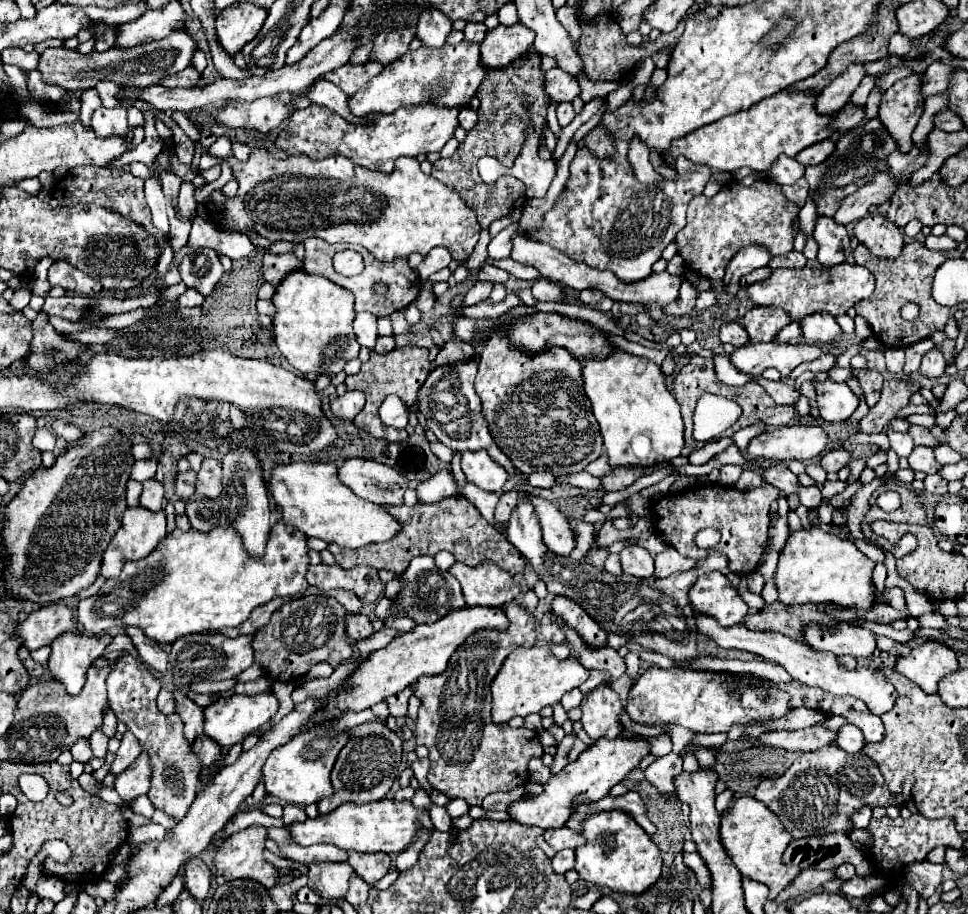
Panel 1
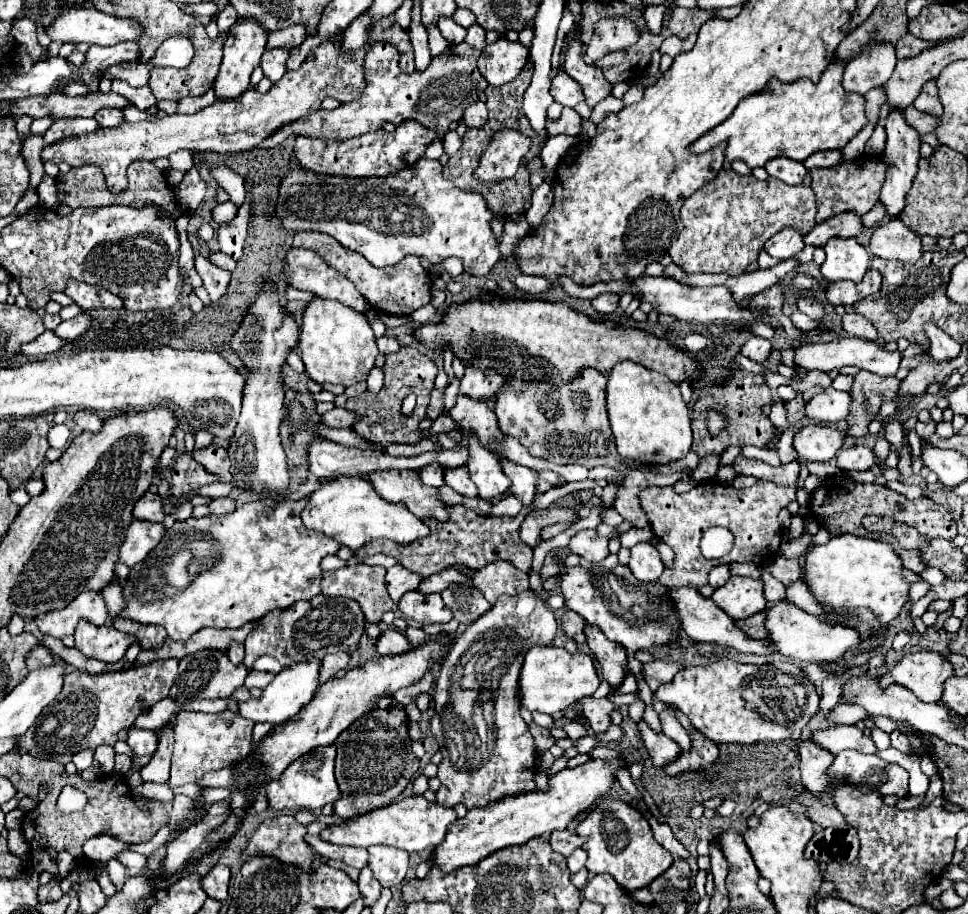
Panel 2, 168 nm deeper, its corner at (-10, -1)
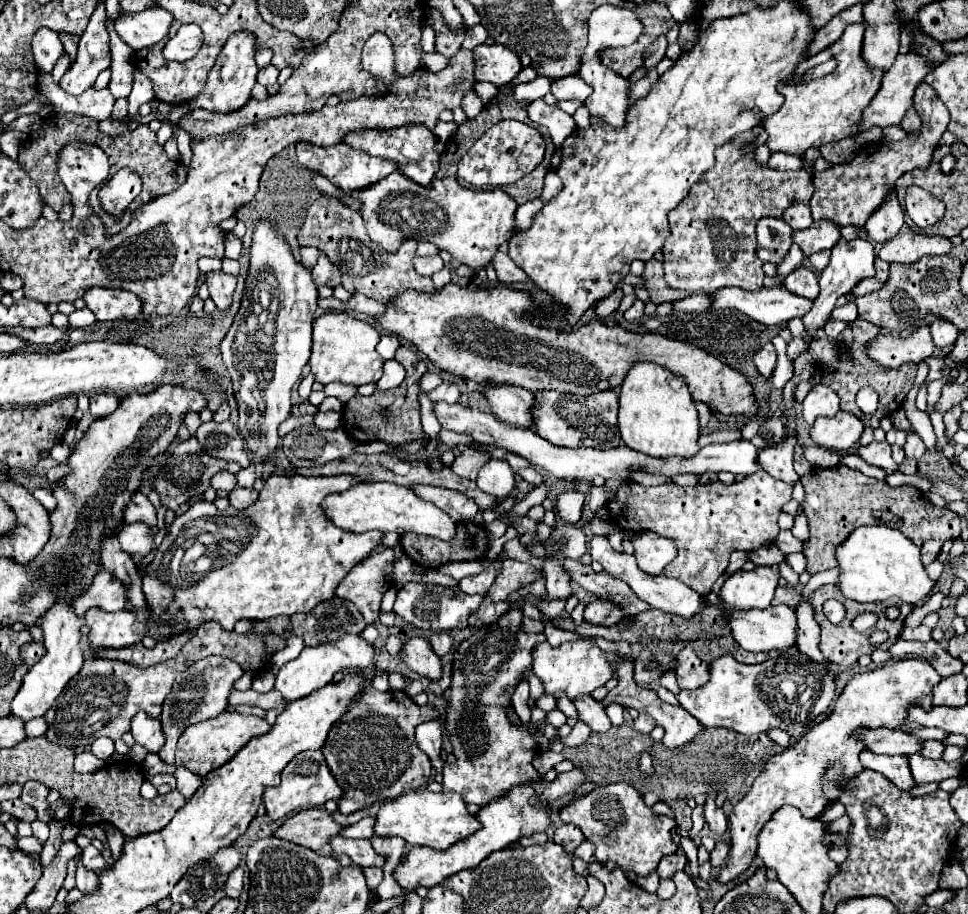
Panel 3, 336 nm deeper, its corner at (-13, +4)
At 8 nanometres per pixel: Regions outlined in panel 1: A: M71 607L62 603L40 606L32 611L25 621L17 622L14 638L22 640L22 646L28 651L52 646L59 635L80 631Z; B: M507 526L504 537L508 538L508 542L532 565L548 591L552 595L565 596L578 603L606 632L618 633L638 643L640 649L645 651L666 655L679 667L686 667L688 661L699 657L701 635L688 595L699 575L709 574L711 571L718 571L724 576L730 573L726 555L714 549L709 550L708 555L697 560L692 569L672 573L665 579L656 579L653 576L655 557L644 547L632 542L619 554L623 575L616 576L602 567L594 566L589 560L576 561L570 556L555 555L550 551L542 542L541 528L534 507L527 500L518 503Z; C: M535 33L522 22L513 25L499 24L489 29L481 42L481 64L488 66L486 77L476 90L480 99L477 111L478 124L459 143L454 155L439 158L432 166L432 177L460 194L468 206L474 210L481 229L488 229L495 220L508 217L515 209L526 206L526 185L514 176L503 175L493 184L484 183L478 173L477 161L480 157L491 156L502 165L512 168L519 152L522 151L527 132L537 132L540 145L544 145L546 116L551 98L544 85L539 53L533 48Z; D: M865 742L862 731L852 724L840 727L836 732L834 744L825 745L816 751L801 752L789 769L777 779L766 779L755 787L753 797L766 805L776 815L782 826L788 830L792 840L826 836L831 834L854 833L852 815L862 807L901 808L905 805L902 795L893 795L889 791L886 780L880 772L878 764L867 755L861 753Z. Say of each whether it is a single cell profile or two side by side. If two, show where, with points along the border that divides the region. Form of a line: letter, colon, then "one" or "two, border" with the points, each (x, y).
A: one
B: two, border (623, 574), (641, 577), (652, 576)
C: two, border (532, 48), (504, 68), (489, 70)
D: two, border (834, 744), (851, 753), (860, 752)

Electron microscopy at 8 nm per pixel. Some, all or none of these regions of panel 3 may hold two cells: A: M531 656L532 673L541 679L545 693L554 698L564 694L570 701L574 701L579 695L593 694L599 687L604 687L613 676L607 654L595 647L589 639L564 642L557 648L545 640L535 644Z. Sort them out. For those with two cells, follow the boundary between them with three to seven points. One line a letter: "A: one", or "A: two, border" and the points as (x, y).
A: one

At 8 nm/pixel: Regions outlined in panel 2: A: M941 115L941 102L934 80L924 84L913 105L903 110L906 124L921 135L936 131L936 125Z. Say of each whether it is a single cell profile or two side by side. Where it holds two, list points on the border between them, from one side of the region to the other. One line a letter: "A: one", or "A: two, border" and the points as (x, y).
A: two, border (913, 104), (920, 111), (939, 118)

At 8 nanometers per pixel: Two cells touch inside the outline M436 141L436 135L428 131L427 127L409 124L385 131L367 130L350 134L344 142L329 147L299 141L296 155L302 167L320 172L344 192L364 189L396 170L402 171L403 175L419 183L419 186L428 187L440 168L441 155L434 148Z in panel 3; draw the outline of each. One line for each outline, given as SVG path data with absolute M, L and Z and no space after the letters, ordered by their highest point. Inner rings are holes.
M419 124L404 125L385 131L367 130L347 135L344 140L354 149L362 149L369 155L391 160L397 166L398 171L402 171L403 175L423 187L430 186L440 168L441 155L434 148L436 141L434 132L428 131L427 127Z
M299 141L296 144L296 155L302 167L320 172L335 187L344 192L364 189L364 187L379 182L390 175L392 171L397 170L397 166L391 160L369 155L362 149L354 149L352 145L345 142L329 147L320 147L320 145L314 145L311 142Z

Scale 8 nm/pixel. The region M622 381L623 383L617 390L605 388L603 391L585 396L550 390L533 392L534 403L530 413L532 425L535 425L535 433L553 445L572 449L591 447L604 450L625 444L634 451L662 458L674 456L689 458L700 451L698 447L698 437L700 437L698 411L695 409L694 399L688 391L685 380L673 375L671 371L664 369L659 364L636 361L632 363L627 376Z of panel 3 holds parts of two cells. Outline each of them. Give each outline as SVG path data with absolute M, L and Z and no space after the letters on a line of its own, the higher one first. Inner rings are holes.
M632 363L618 392L618 428L622 444L651 457L689 458L700 448L700 424L694 399L687 383L659 364Z
M605 388L603 391L585 396L550 390L537 390L532 394L532 425L535 425L535 433L547 442L572 449L591 447L604 450L622 445L618 428L617 390Z

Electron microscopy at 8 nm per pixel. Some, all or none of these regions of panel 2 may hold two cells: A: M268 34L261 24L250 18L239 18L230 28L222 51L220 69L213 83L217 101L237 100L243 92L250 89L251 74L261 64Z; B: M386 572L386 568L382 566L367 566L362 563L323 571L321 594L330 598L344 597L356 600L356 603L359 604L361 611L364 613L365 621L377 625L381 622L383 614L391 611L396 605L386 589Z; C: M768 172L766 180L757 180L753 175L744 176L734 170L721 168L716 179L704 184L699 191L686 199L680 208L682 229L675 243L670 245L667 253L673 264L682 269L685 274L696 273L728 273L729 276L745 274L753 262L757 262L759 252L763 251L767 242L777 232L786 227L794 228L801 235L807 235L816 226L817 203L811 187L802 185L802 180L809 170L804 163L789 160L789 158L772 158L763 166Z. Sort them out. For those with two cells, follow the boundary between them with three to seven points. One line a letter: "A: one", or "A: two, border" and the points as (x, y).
A: one
B: one
C: two, border (768, 177), (775, 177), (789, 184), (801, 184)

